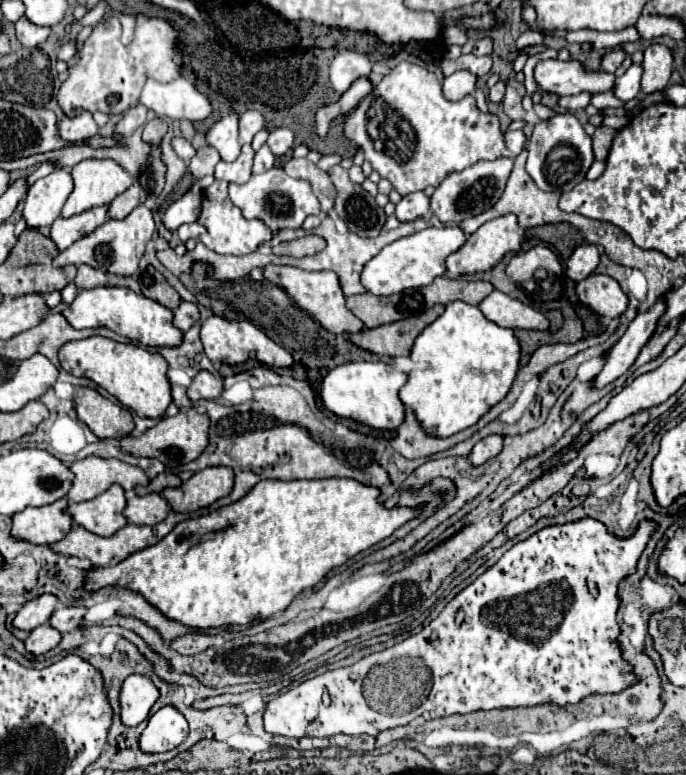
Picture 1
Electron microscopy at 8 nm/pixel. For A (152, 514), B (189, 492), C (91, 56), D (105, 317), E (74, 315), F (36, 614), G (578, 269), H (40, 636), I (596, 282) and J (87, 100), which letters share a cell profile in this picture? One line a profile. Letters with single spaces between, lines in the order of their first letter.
A
B
C J
D E
F
G
H
I

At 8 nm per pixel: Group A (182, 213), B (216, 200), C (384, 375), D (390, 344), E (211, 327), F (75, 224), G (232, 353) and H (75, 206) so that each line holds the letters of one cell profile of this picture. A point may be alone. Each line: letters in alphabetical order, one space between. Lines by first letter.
A
B
C
D
E G
F
H

